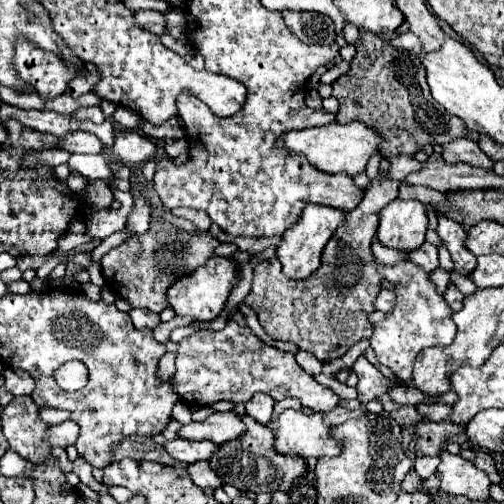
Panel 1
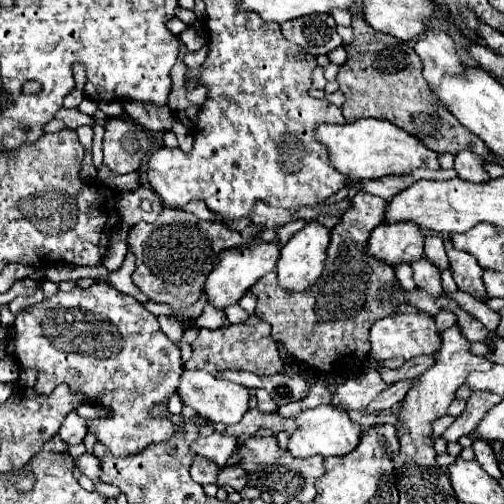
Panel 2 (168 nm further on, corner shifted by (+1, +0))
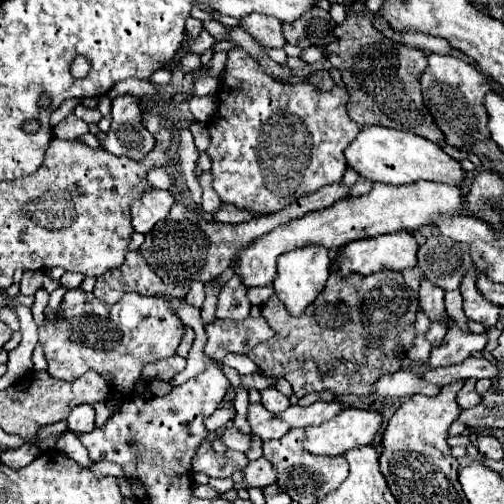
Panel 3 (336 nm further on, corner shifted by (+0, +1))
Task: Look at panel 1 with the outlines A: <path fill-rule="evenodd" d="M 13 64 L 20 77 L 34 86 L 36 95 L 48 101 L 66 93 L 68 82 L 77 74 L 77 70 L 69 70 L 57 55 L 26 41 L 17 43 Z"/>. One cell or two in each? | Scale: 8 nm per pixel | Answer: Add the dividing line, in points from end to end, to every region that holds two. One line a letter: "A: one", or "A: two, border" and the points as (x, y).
A: one

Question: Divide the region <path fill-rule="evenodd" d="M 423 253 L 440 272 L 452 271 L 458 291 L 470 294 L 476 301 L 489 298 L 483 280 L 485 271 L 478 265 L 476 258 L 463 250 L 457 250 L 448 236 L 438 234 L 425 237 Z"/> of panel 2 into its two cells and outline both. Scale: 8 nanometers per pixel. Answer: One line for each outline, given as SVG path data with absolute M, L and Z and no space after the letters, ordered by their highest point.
M430 235L425 237L424 257L432 262L440 272L450 269L449 259L447 256L447 249L445 247L445 236Z
M445 236L445 247L458 291L470 294L476 301L489 298L483 280L485 271L478 265L476 258L463 250L457 250L448 236Z

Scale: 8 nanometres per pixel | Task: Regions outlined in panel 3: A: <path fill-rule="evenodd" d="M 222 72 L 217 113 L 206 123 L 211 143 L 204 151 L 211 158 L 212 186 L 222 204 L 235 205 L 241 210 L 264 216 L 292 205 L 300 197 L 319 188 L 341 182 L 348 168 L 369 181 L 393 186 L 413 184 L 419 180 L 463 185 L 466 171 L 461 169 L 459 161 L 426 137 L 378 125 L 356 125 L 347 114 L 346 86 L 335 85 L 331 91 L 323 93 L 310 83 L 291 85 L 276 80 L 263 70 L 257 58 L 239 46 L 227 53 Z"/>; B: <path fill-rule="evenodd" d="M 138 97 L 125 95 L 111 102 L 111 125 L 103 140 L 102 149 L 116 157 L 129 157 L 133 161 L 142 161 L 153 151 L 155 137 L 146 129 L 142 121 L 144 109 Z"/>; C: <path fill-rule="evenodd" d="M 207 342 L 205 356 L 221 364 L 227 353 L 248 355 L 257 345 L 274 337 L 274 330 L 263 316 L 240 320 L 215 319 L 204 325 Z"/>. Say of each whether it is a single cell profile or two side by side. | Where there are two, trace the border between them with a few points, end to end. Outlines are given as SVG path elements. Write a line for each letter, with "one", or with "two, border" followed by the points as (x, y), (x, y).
A: two, border (361, 126), (343, 151), (348, 167)
B: one
C: one

